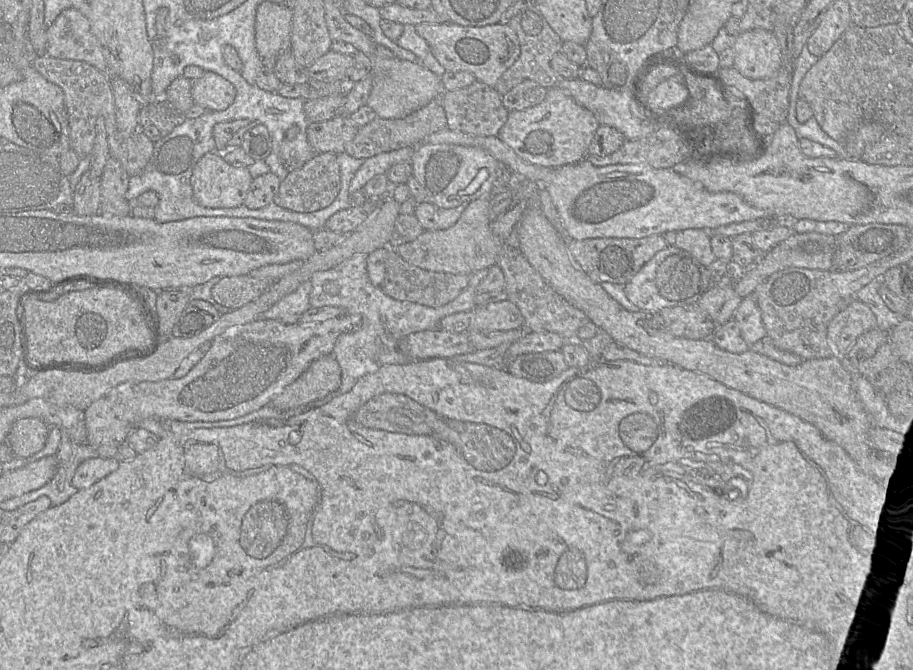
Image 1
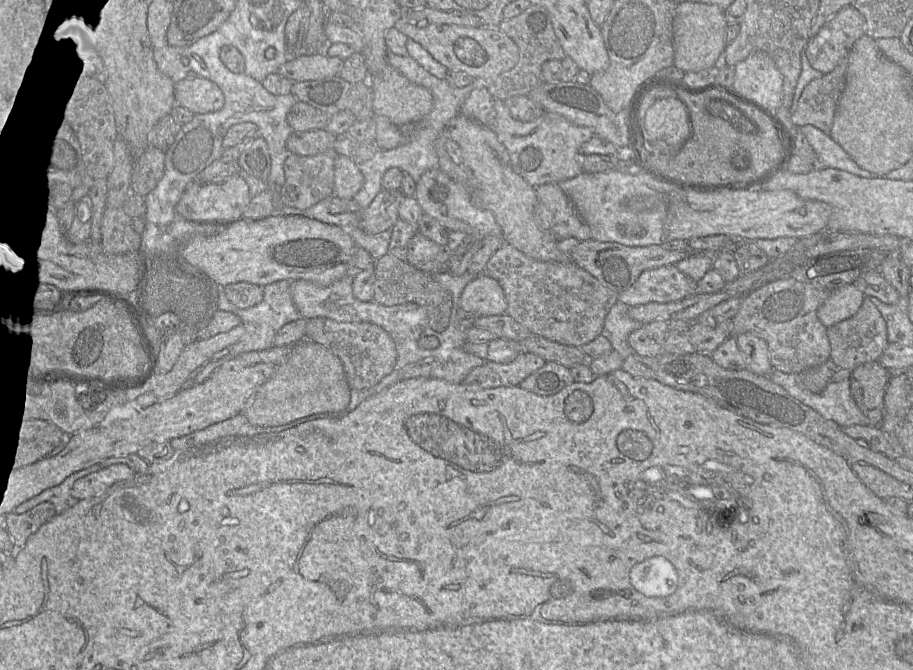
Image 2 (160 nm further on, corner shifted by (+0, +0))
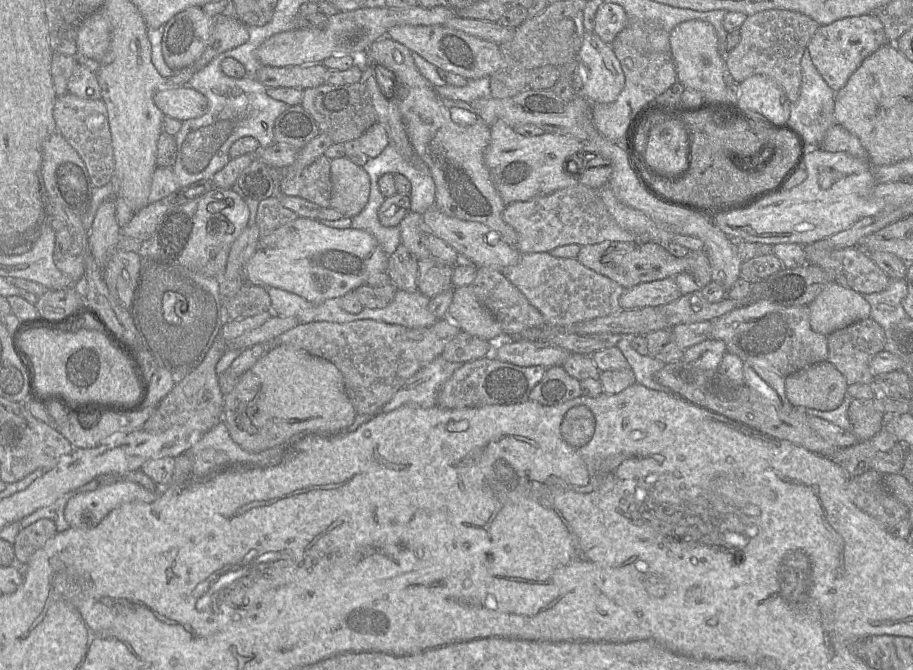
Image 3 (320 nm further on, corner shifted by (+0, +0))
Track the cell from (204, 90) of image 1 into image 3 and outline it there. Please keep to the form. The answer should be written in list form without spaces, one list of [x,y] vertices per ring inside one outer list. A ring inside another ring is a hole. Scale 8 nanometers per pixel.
[[[189,85],[158,90],[154,103],[166,117],[184,122],[209,110],[208,99]]]

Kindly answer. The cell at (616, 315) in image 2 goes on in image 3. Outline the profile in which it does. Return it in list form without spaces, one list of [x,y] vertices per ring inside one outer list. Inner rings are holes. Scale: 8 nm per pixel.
[[[623,334],[617,342],[617,347],[629,363],[636,383],[653,390],[666,390],[656,379],[656,373],[665,365],[650,355],[641,355],[632,347],[635,334]]]

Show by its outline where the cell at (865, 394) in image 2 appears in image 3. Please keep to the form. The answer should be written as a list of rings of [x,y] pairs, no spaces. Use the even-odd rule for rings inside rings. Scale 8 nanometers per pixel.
[[[852,399],[848,408],[849,431],[859,442],[875,436],[885,423],[885,414],[874,407],[875,399]]]

